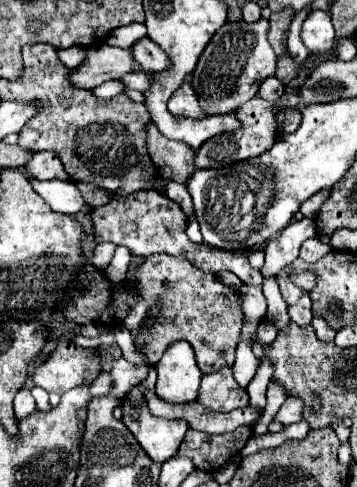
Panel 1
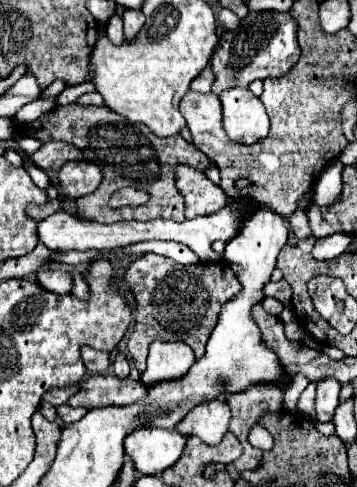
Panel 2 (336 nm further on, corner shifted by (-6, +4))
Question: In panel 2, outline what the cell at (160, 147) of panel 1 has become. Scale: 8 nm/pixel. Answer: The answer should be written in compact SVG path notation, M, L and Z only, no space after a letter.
M178 165L176 185L186 201L186 219L212 215L228 205L226 193L218 185L214 185L204 173L198 173L188 165Z

